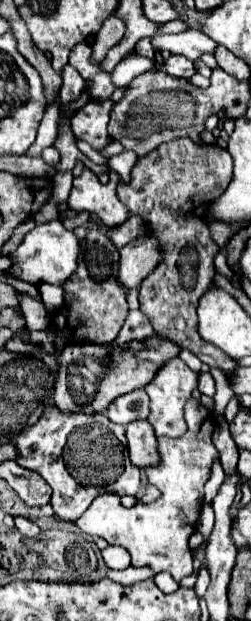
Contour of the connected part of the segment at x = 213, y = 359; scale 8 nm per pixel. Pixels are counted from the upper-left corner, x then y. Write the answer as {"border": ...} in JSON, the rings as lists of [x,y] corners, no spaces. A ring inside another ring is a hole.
{"border":[[[175,138],[137,158],[135,166],[131,168],[131,182],[127,186],[117,187],[121,202],[131,210],[131,214],[139,216],[145,222],[145,234],[153,236],[159,242],[161,252],[161,262],[139,288],[141,312],[151,320],[155,334],[165,336],[167,340],[177,340],[181,348],[193,352],[203,364],[217,366],[225,370],[227,376],[235,370],[235,362],[213,344],[207,344],[199,338],[195,310],[197,298],[209,288],[215,278],[213,260],[221,250],[211,238],[203,216],[207,214],[211,202],[225,192],[231,178],[233,162],[225,148],[205,142],[199,144],[191,138]],[[175,314],[181,314],[185,318],[185,332],[179,332],[173,326]]]}

